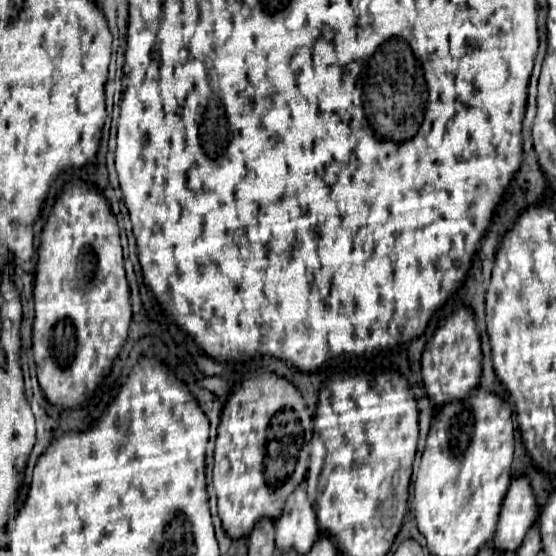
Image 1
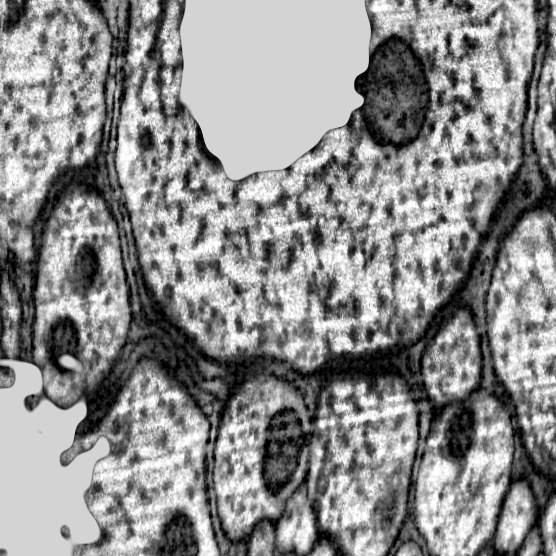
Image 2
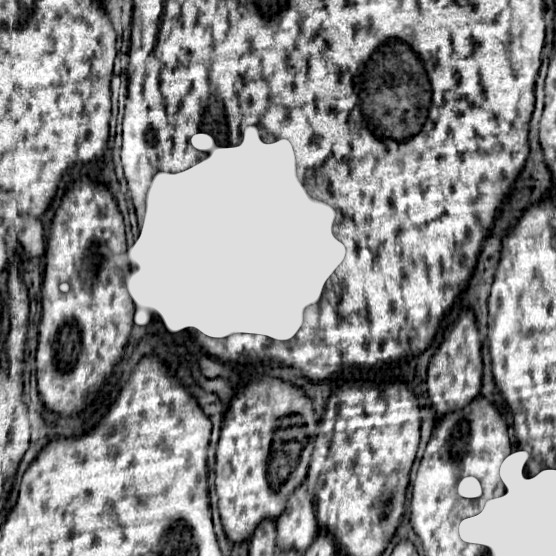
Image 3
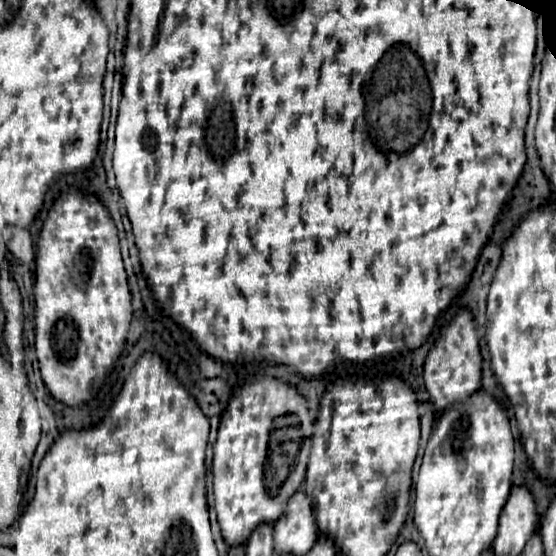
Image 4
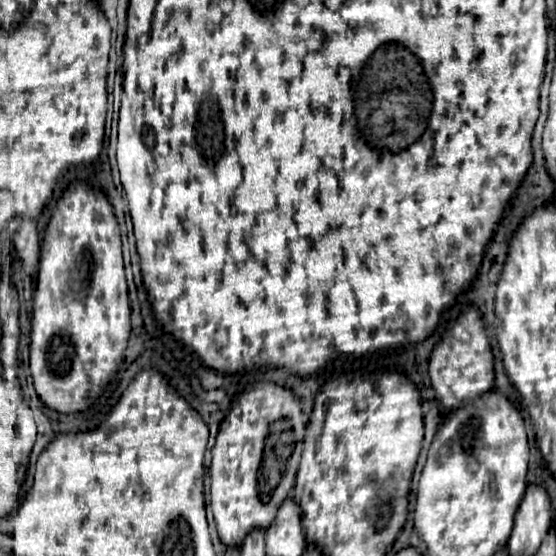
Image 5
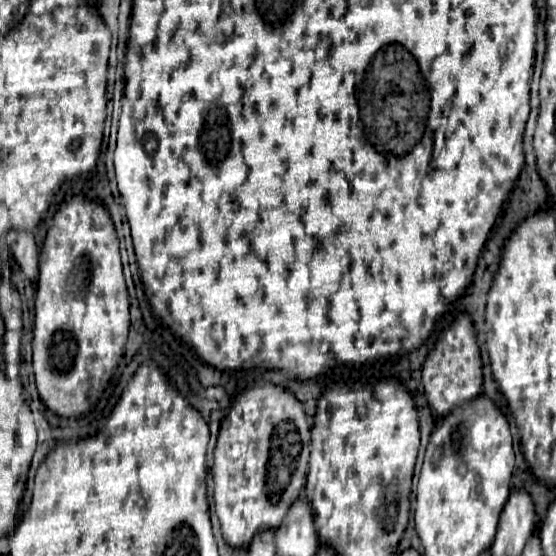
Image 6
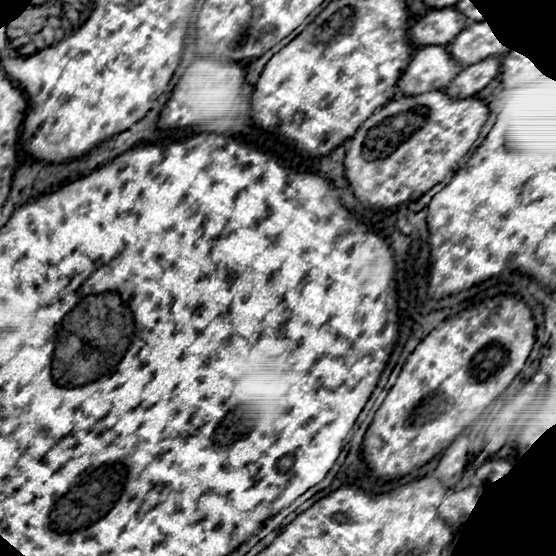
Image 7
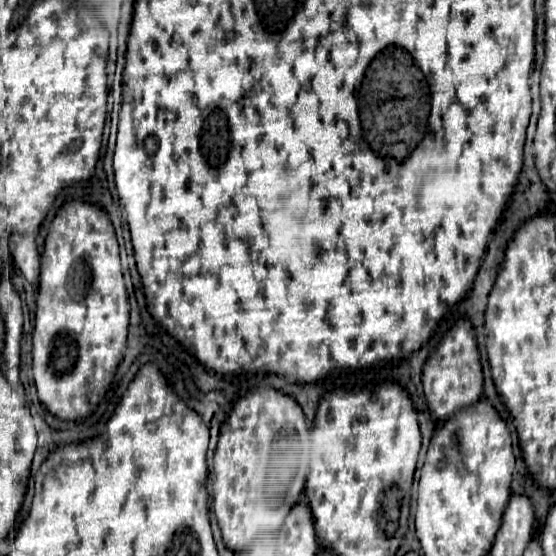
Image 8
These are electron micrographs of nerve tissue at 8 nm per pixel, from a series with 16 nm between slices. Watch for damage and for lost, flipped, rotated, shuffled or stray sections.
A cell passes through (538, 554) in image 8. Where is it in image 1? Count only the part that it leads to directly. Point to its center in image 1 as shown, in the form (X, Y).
(529, 550)

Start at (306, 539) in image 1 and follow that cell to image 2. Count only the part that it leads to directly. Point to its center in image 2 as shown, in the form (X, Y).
(297, 532)

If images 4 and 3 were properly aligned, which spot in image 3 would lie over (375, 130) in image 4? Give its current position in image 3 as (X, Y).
(371, 121)

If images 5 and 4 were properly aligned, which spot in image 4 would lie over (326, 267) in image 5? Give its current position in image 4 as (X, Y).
(332, 274)

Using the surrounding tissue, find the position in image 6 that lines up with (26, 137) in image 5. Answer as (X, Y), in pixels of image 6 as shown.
(21, 146)

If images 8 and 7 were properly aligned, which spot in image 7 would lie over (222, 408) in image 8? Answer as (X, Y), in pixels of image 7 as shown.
(407, 210)

